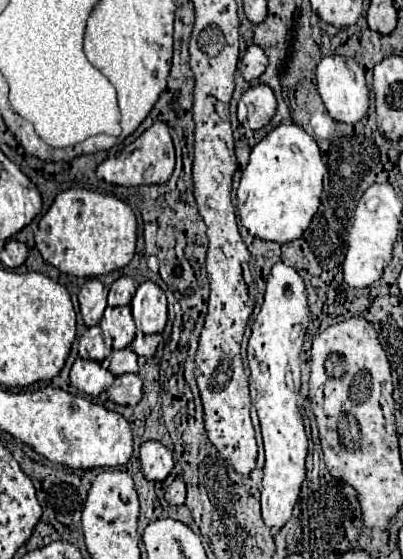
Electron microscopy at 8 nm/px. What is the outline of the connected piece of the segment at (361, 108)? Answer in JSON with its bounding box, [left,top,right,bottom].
[316,56,370,124]

